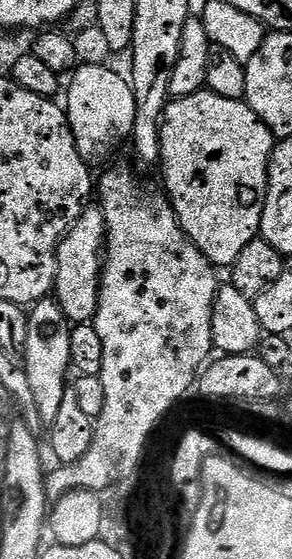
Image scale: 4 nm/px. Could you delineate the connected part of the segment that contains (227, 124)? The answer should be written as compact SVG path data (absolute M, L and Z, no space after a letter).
M208 91L192 93L190 97L178 97L170 100L166 106L166 112L163 118L162 126L162 156L161 164L166 168L165 171L165 189L167 200L173 206L177 213L177 221L181 224L181 230L203 251L203 255L214 267L231 267L245 253L246 247L251 242L258 240L261 232L261 220L263 219L263 207L265 206L265 196L269 190L269 162L273 160L275 152L275 138L273 132L255 115L255 111L249 102L242 99L223 99L223 95L215 95Z

